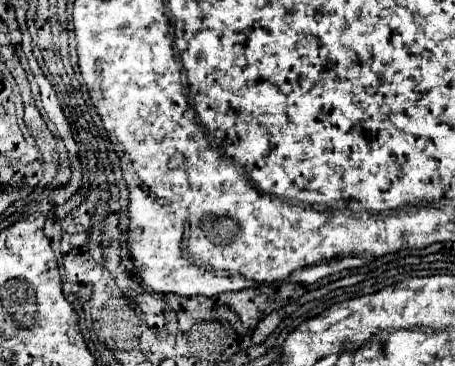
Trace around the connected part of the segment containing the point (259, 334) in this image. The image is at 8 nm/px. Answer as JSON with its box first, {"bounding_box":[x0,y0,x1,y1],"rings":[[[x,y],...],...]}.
{"bounding_box":[251,312,281,344],"rings":[[[271,312],[269,316],[265,316],[265,318],[257,324],[257,328],[255,328],[253,336],[251,336],[253,344],[261,344],[261,342],[265,342],[267,336],[279,326],[279,322],[281,322],[281,312]]]}

